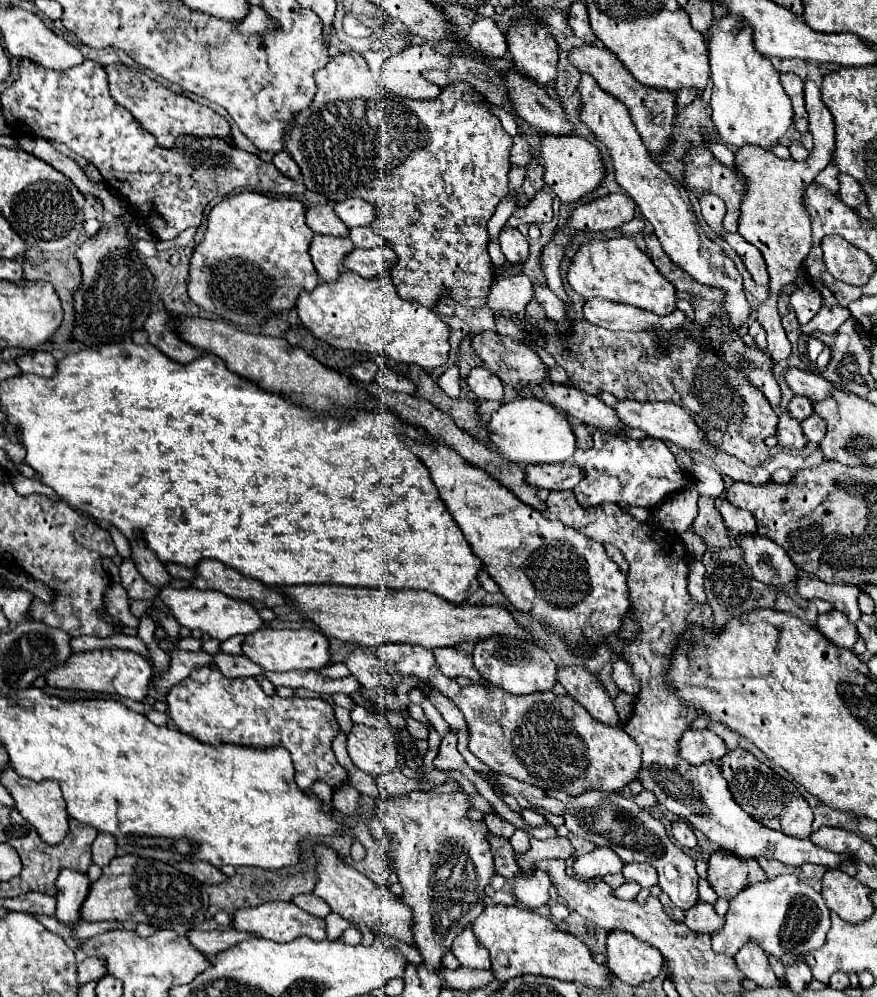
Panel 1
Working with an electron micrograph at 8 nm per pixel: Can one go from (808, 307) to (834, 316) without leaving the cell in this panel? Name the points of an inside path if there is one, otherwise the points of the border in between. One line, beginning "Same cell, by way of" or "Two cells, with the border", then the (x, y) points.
Two cells, with the border (801, 326), (806, 326), (818, 314), (818, 311), (820, 311), (820, 309), (823, 306)

